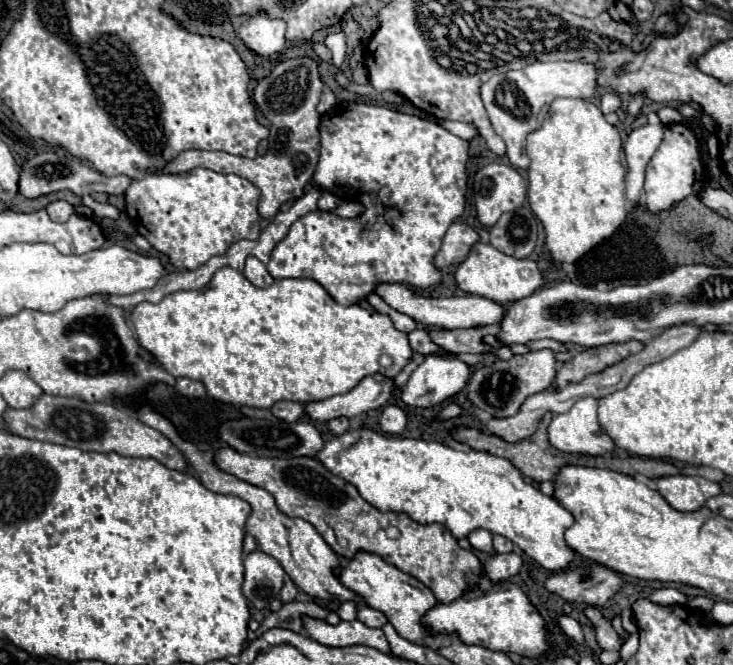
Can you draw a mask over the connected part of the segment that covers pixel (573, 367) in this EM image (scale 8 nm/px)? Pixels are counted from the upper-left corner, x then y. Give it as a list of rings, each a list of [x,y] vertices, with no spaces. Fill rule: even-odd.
[[[625,342],[625,344],[601,346],[601,348],[579,352],[569,362],[565,362],[565,364],[559,366],[555,382],[553,382],[553,388],[555,390],[563,390],[569,384],[577,384],[585,376],[603,372],[605,368],[609,368],[609,366],[625,360],[627,356],[635,354],[641,348],[643,348],[641,342]]]

